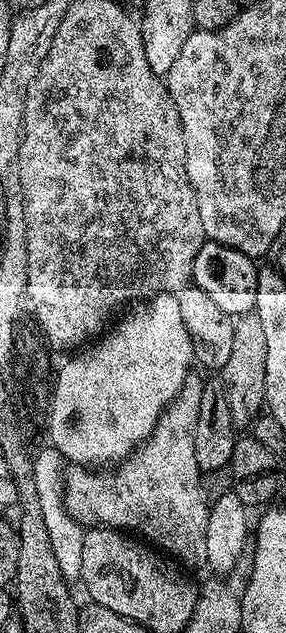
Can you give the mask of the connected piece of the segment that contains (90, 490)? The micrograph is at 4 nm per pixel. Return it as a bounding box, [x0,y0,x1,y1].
[65,377,210,569]

